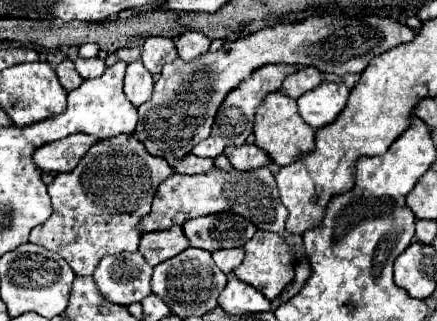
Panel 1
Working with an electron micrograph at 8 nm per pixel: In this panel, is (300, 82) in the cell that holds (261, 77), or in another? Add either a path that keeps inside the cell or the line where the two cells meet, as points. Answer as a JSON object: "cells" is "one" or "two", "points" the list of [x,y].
{"cells":"two","points":[[281,91],[281,87],[284,83],[284,80],[290,74],[295,74],[298,68]]}

